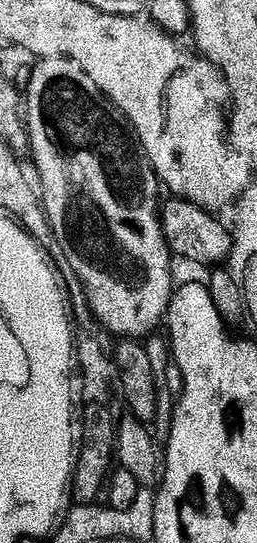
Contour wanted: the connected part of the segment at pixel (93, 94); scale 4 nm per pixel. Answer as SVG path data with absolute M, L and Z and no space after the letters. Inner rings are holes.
M47 58L40 64L40 69L32 65L28 75L28 121L26 117L26 137L28 133L29 139L32 140L32 143L30 143L30 153L40 153L40 163L36 166L38 172L44 169L44 174L40 176L40 184L42 185L48 181L48 190L42 193L42 210L47 217L47 228L51 229L53 225L56 225L55 229L50 231L51 236L54 237L60 233L60 237L55 240L55 244L58 245L64 241L64 246L59 248L59 252L61 253L68 249L68 253L63 257L63 260L71 266L75 273L75 278L82 286L83 296L88 296L86 305L87 308L92 310L93 318L99 324L101 321L110 332L117 333L115 335L117 338L143 338L155 330L152 328L159 321L161 324L165 320L168 312L168 303L171 301L174 292L174 265L172 261L168 262L168 257L170 258L168 240L164 238L164 231L160 227L158 201L156 205L155 199L152 198L156 193L156 189L158 190L158 178L153 170L153 164L150 163L151 156L148 155L148 149L144 143L143 136L140 134L139 125L136 125L136 122L129 124L123 113L96 86L94 79L90 79L90 75L86 75L86 71L82 71L82 67L69 58Z

